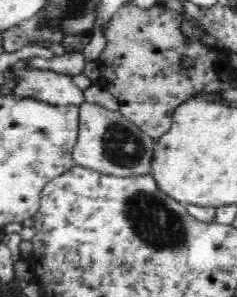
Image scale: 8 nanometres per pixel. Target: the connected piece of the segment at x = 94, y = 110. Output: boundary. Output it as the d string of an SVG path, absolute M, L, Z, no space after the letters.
M85 100L74 106L77 108L77 133L71 148L71 157L75 164L118 176L150 172L149 164L155 139L145 135L120 109L112 110L98 102Z

